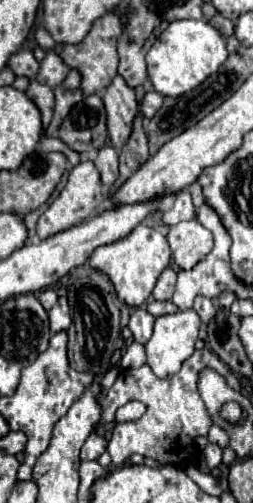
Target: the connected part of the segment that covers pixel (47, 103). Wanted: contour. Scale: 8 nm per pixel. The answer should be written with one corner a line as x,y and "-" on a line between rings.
32,80
28,90
26,90
26,96
40,108
40,112
42,112
42,126
46,130
50,120
52,120
52,112
54,112
54,90
50,86
44,86
44,84

